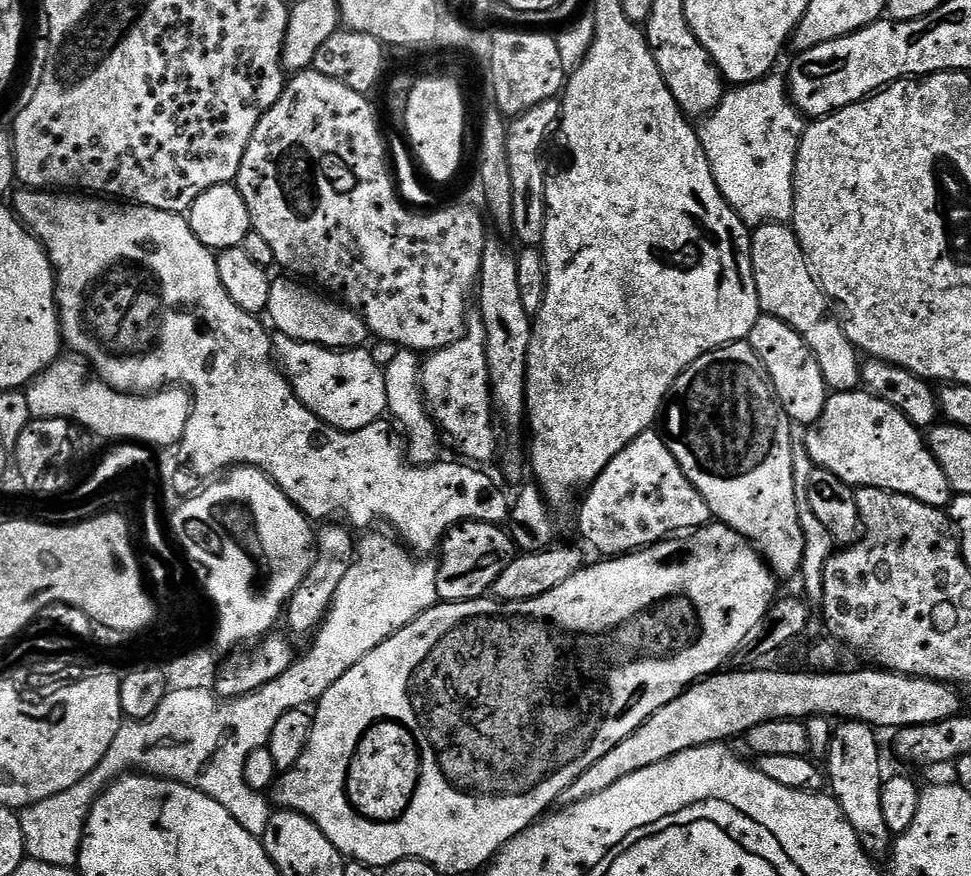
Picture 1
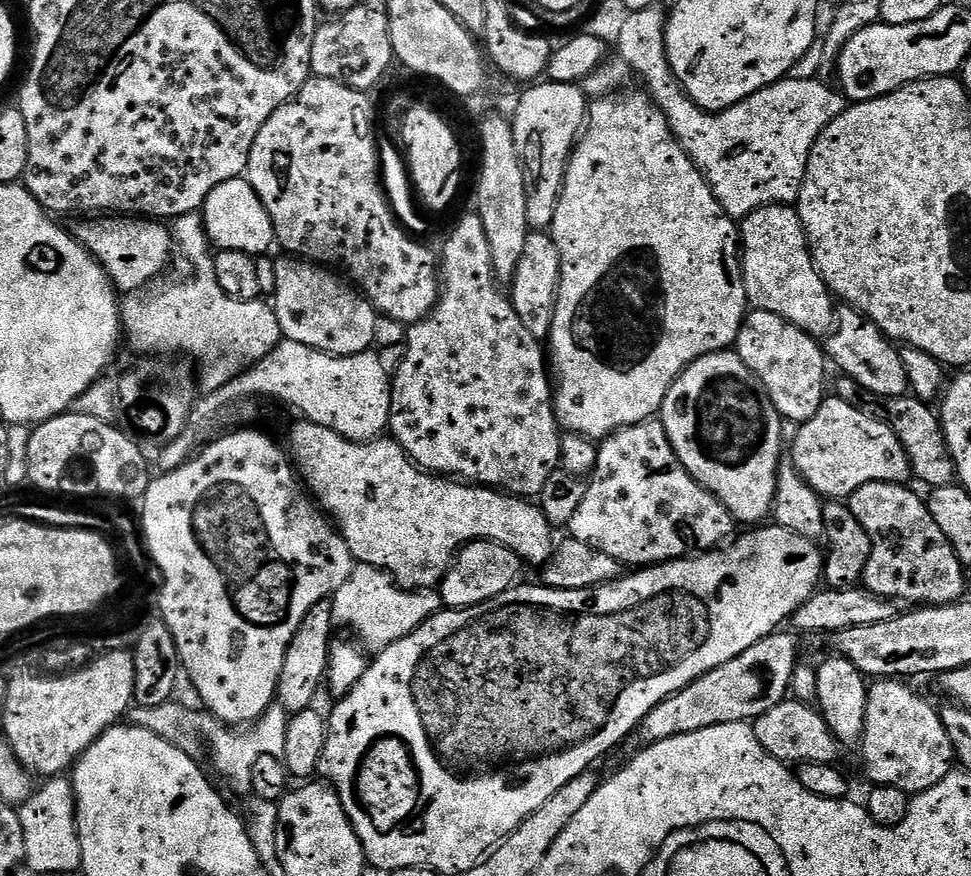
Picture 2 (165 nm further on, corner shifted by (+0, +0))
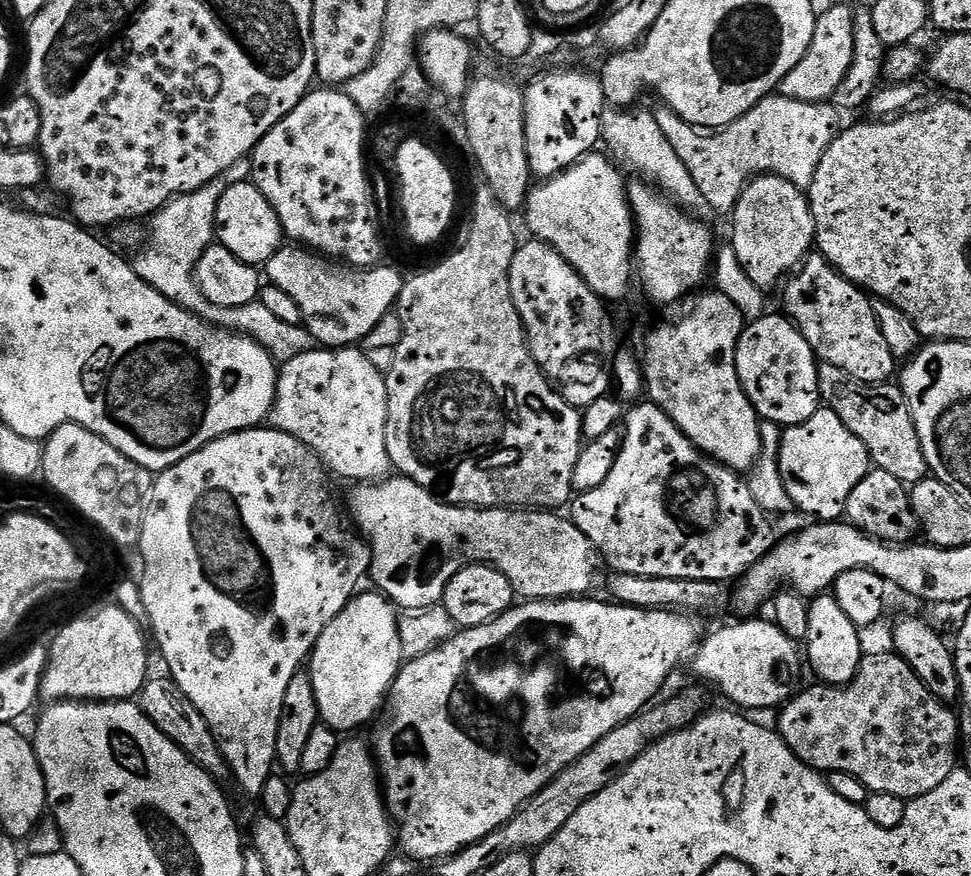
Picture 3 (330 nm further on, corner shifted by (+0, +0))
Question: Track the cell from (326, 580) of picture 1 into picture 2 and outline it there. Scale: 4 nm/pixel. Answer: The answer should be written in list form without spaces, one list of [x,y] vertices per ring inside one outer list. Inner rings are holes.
[[[331,599],[318,602],[318,606],[314,606],[310,614],[306,614],[306,618],[302,618],[302,626],[298,626],[282,658],[282,670],[278,674],[276,700],[285,712],[295,714],[317,703],[316,695],[319,694],[320,688],[322,692],[322,685],[328,674],[328,655],[332,652],[334,640],[332,628],[334,629],[334,621]]]

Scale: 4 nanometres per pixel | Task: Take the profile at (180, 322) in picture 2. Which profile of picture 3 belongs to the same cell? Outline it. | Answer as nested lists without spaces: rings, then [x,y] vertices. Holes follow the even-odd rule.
[[[251,159],[239,160],[234,162],[234,166],[230,166],[226,179],[210,182],[190,194],[176,196],[169,204],[159,208],[150,218],[149,224],[152,225],[149,226],[148,232],[146,228],[146,243],[135,253],[137,256],[136,260],[134,259],[134,267],[136,276],[145,280],[154,290],[158,290],[158,294],[165,296],[171,304],[186,309],[192,315],[199,316],[218,328],[249,336],[271,354],[277,365],[282,365],[290,362],[290,358],[298,358],[298,354],[306,354],[317,347],[316,339],[308,333],[307,328],[282,322],[259,302],[241,308],[214,306],[205,296],[200,295],[200,287],[196,281],[196,263],[200,261],[201,254],[211,248],[216,240],[216,211],[222,194],[229,184],[245,183],[251,175]]]

